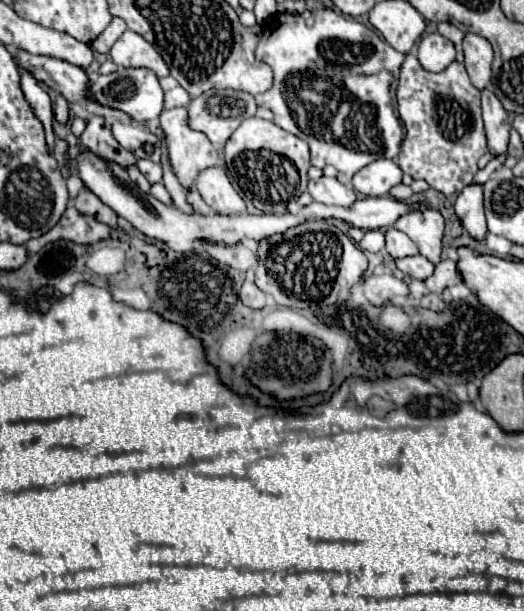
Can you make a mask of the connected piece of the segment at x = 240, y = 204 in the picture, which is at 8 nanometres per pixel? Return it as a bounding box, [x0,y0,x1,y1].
[196,166,246,214]

